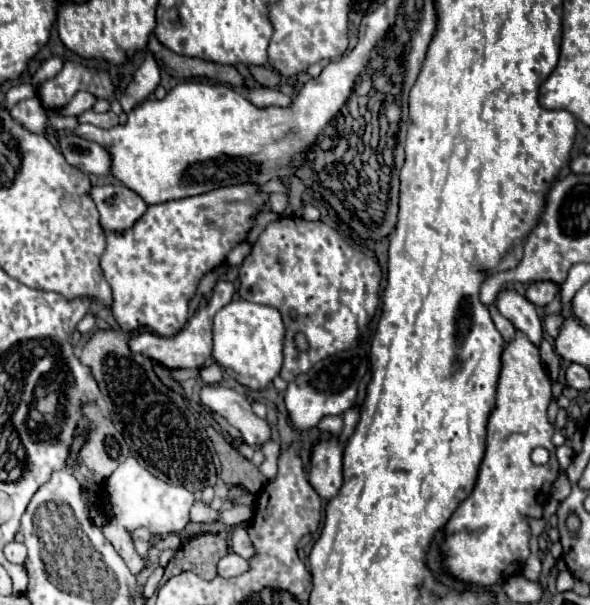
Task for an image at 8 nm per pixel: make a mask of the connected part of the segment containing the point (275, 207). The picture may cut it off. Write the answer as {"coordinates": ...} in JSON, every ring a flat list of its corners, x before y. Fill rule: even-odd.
{"coordinates":[[272,193,270,195,270,207,272,207,272,211,274,213,278,213,278,215,282,215,286,209,288,209,288,195,286,193]]}

